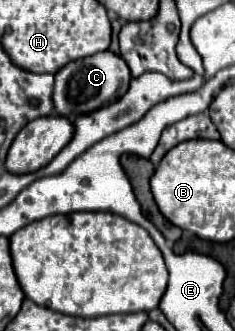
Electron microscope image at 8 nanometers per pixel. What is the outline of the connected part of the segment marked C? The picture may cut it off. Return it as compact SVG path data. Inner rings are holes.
M111 51L95 53L93 57L83 57L81 61L71 61L69 65L65 65L65 69L59 69L55 73L55 89L53 89L55 113L75 119L81 113L91 113L99 107L105 107L129 89L129 81L131 73L127 63Z

